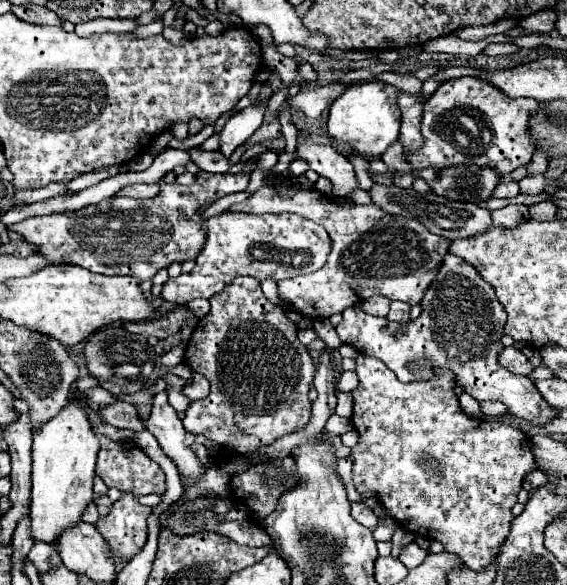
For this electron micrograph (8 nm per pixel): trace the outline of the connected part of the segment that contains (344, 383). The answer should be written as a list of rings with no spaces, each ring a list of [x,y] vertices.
[[[345,371],[341,375],[341,379],[337,381],[337,389],[339,391],[353,391],[357,385],[359,385],[359,379],[357,379],[355,371]]]

